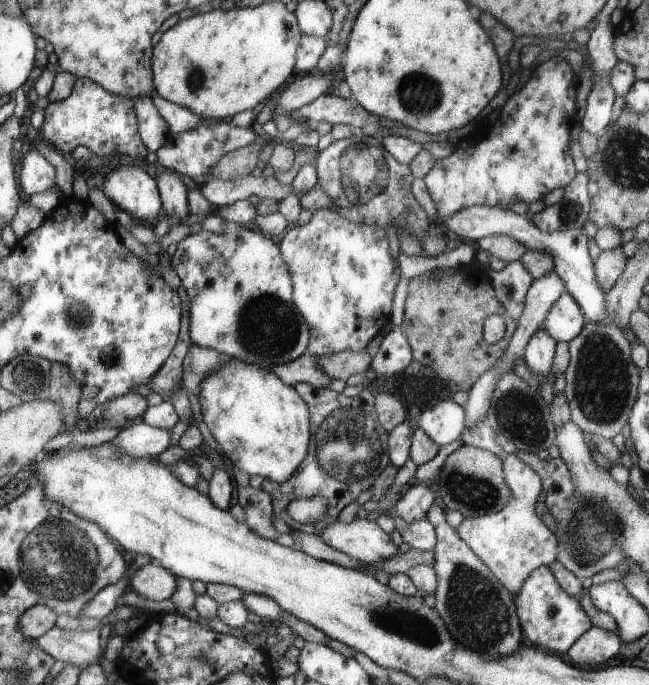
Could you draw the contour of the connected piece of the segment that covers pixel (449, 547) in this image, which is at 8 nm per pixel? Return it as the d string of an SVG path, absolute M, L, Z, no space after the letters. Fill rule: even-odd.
M434 503L426 512L426 518L435 526L438 542L434 550L434 570L437 574L438 584L434 596L434 608L445 620L450 634L458 642L464 643L470 650L481 651L486 656L510 656L517 653L525 644L520 619L517 615L517 603L514 594L502 586L501 579L478 558L477 553L461 538L457 529L446 521L446 510L441 503Z

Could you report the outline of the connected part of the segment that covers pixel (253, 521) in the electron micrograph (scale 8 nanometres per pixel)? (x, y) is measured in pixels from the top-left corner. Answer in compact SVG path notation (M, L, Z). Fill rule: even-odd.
M248 485L238 490L238 504L244 508L245 522L260 538L276 542L278 533L272 524L274 515L270 495Z

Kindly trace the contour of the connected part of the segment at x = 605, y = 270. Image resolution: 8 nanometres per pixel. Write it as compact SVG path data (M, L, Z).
M622 247L614 248L614 250L605 250L599 254L598 258L594 259L596 284L600 284L600 288L605 293L610 292L616 286L616 281L620 278L626 266L626 261L627 257L622 251Z

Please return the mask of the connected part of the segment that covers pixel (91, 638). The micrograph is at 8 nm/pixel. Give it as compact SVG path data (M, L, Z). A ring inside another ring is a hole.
M55 625L40 638L35 638L34 644L54 660L65 663L86 667L104 661L100 628L78 631L61 629Z

